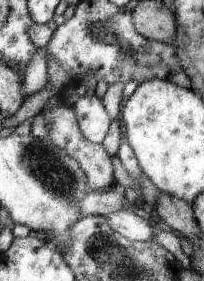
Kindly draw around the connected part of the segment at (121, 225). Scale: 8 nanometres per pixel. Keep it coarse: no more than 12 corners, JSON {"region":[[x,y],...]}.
{"region":[[129,209],[109,213],[112,229],[131,242],[156,240],[156,226]]}

